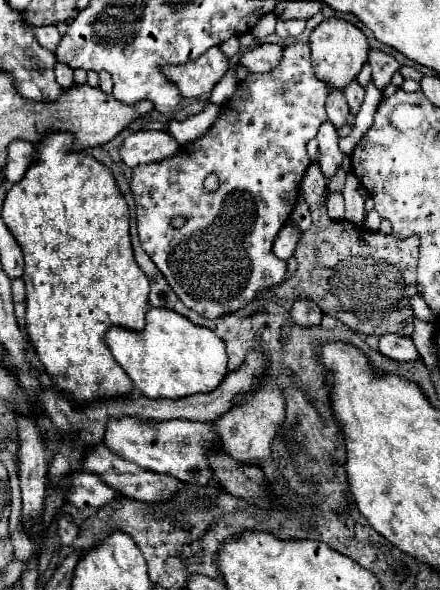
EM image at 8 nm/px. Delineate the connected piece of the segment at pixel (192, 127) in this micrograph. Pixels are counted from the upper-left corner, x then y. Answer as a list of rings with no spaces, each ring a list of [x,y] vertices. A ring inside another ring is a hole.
[[[208,103],[208,105],[204,105],[204,109],[200,113],[196,113],[194,117],[190,117],[186,121],[170,121],[168,131],[180,145],[186,145],[188,141],[194,141],[196,137],[204,135],[212,127],[212,123],[218,117],[218,111],[220,111],[218,105]]]

